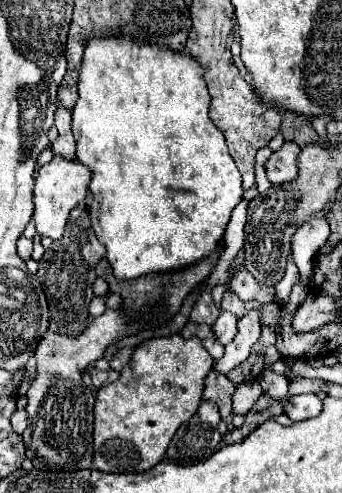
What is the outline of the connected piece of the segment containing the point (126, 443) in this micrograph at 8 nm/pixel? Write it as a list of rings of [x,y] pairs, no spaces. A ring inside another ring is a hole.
[[[181,335],[153,337],[139,343],[119,379],[97,391],[93,467],[103,473],[143,473],[155,467],[181,423],[197,413],[203,381],[213,363],[195,335],[189,339]]]

